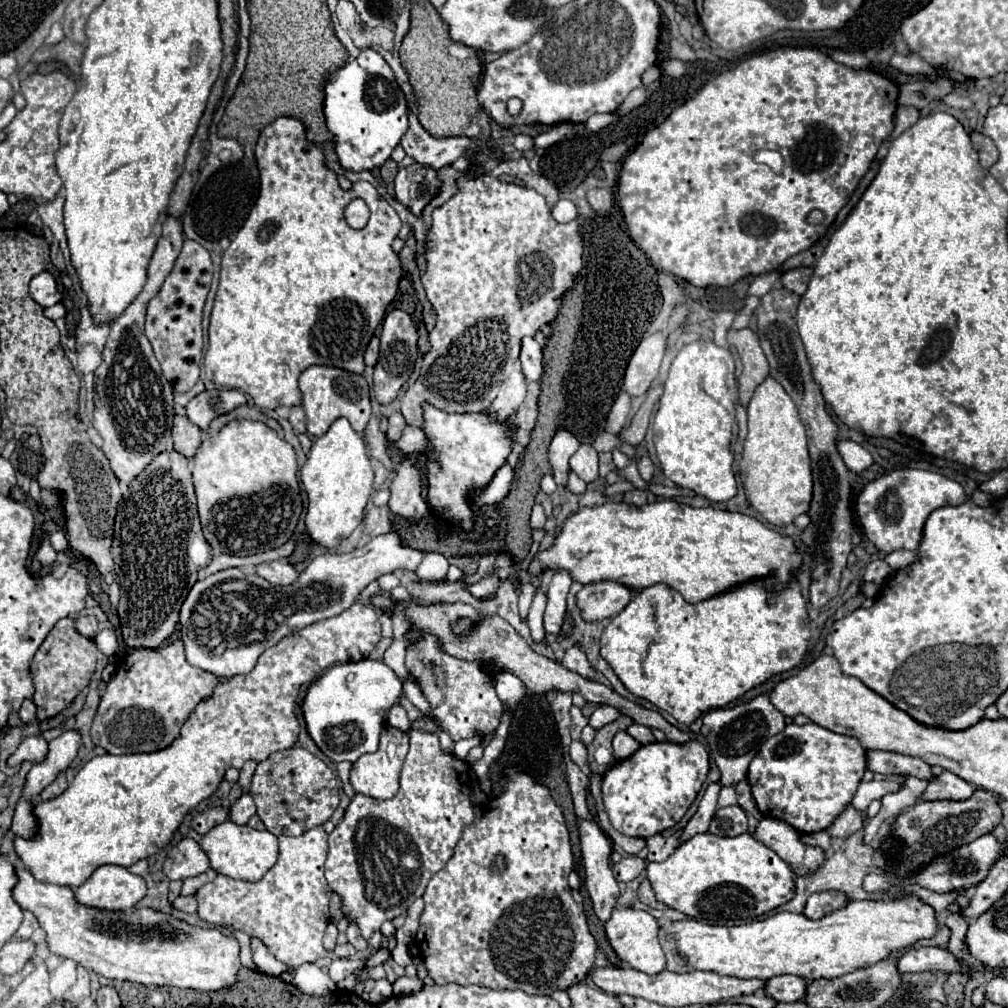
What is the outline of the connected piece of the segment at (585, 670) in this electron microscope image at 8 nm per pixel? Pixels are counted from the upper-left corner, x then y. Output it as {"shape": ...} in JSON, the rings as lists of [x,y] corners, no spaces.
{"shape":[[[572,646],[570,650],[566,650],[566,654],[564,654],[564,658],[562,658],[560,664],[562,664],[564,668],[572,670],[572,672],[578,672],[578,674],[584,676],[584,678],[588,678],[588,676],[594,674],[594,670],[592,670],[586,654],[584,654],[578,646]]]}

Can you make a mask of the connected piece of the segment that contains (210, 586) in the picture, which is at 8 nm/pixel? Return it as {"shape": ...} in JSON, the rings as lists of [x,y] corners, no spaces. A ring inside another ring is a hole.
{"shape":[[[388,532],[350,554],[322,554],[314,558],[290,586],[274,586],[258,574],[246,574],[240,568],[216,572],[198,580],[182,604],[180,634],[186,644],[186,658],[192,666],[226,680],[248,674],[256,666],[258,656],[278,644],[288,632],[342,614],[370,582],[398,568],[414,572],[422,558],[422,552],[402,546],[396,532]],[[232,598],[236,598],[236,610],[232,610]]]}

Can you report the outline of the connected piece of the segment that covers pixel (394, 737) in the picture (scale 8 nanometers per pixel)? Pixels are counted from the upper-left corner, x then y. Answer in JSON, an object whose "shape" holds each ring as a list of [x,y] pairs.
{"shape":[[[384,726],[380,732],[380,746],[374,754],[362,754],[354,764],[352,764],[352,772],[350,772],[350,784],[356,792],[366,794],[370,798],[380,798],[380,800],[388,800],[398,792],[398,778],[400,778],[400,770],[404,764],[404,758],[408,754],[408,746],[410,746],[410,738],[408,732],[402,732],[394,726]]]}

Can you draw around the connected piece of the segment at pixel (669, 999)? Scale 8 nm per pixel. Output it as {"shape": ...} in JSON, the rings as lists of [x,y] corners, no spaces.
{"shape":[[[604,966],[592,970],[592,982],[614,996],[630,994],[634,998],[646,998],[650,1002],[658,1002],[664,1006],[688,1006],[688,1004],[716,1004],[722,1000],[738,998],[744,994],[754,994],[756,990],[764,988],[764,980],[740,980],[730,976],[720,976],[716,972],[686,972],[686,974],[674,974],[668,970],[662,970],[660,974],[648,976],[644,972],[632,970],[632,968],[618,968],[618,966]]]}

